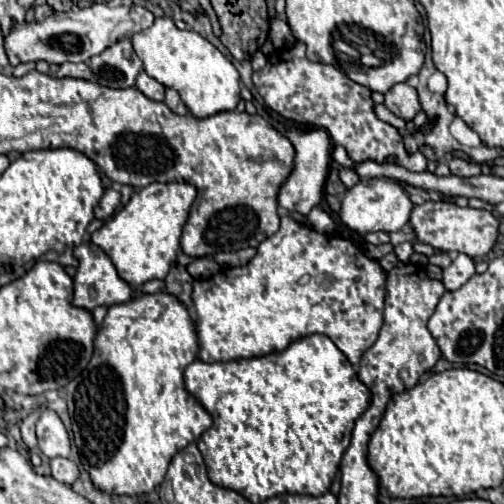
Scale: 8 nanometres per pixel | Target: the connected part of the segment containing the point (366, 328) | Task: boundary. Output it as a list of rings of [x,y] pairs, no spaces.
[[[290,214],[282,216],[280,230],[266,238],[256,256],[238,268],[224,268],[220,274],[194,282],[194,306],[196,306],[196,330],[200,342],[198,358],[204,362],[258,358],[270,352],[286,350],[294,340],[310,334],[328,336],[356,366],[362,354],[376,342],[384,324],[382,308],[386,298],[386,272],[378,260],[368,258],[356,244],[346,238],[334,238],[316,232],[314,228],[296,222]]]

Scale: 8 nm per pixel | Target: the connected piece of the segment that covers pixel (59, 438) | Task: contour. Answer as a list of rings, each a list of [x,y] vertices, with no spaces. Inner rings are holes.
[[[44,410],[38,424],[36,424],[36,436],[38,436],[38,446],[48,458],[56,456],[70,456],[70,438],[68,432],[58,418],[54,410]]]

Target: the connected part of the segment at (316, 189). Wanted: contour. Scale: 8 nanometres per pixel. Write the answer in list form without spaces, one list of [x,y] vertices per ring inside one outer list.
[[[274,124],[292,144],[296,150],[296,160],[294,160],[294,170],[288,176],[288,180],[284,182],[284,186],[280,188],[280,196],[278,196],[278,204],[290,212],[298,212],[298,214],[308,214],[314,206],[320,204],[322,194],[324,194],[324,182],[328,176],[328,164],[330,164],[330,152],[332,152],[332,144],[330,138],[324,130],[318,128],[310,128],[310,130],[296,130],[296,128],[288,128],[286,124]]]

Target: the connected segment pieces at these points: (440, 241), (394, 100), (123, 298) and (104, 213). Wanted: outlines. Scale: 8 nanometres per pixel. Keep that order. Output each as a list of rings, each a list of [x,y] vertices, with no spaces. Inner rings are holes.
[[[424,202],[422,206],[416,206],[410,216],[410,224],[416,230],[418,240],[430,244],[436,250],[444,252],[464,252],[470,258],[482,258],[492,250],[492,246],[498,240],[498,226],[500,218],[488,210],[476,210],[476,208],[460,208],[450,202]]]
[[[406,82],[396,84],[394,88],[390,88],[390,92],[386,92],[386,102],[384,102],[396,116],[400,116],[402,120],[412,120],[418,112],[420,112],[420,100],[418,100],[418,92],[416,88],[408,86]]]
[[[82,242],[80,246],[74,248],[74,256],[76,256],[78,262],[80,262],[80,264],[78,264],[78,272],[76,272],[76,276],[74,276],[74,300],[72,300],[74,306],[92,310],[92,308],[96,308],[96,306],[112,306],[112,304],[122,304],[122,302],[128,302],[128,300],[130,300],[130,296],[132,296],[130,284],[126,284],[126,282],[118,276],[112,260],[104,254],[102,248],[98,248],[98,246],[92,244],[92,242]],[[90,288],[94,288],[94,292],[96,292],[94,298],[90,296]]]
[[[112,188],[106,190],[106,194],[102,196],[100,204],[94,208],[96,218],[98,218],[98,220],[110,218],[110,216],[114,214],[114,210],[118,208],[118,204],[120,204],[120,192],[116,192],[116,190],[112,190]]]

